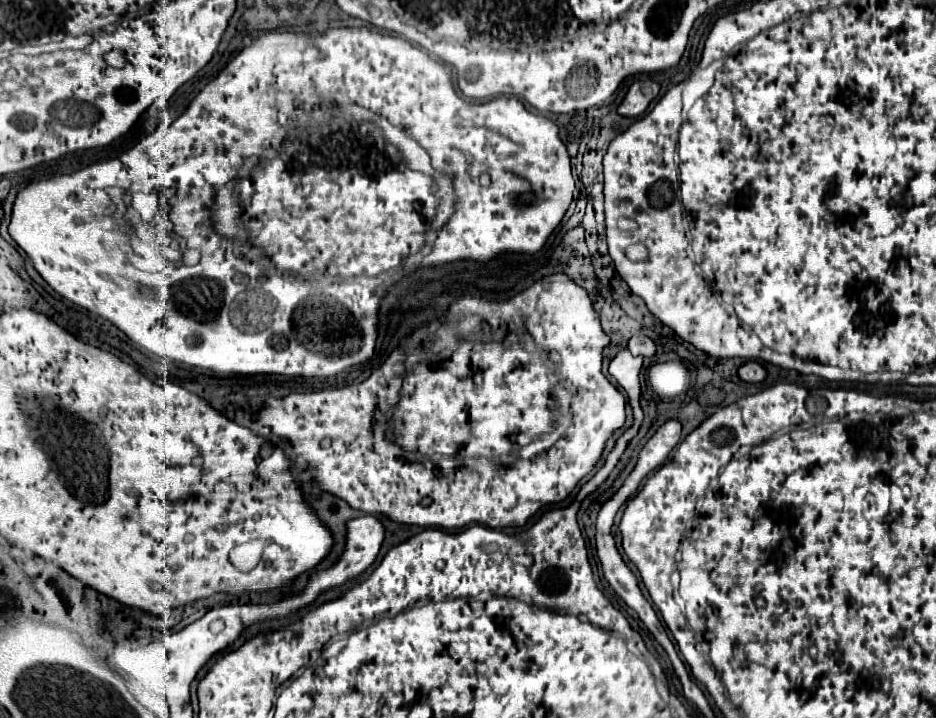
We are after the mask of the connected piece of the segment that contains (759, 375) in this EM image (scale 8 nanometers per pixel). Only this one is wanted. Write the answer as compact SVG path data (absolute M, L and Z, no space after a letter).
M749 360L739 368L739 378L745 382L763 382L765 374L765 368L755 360Z

